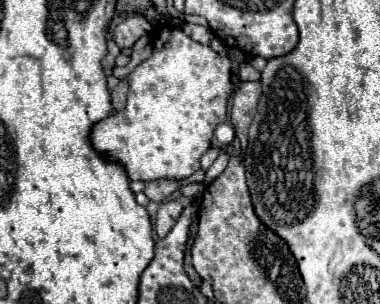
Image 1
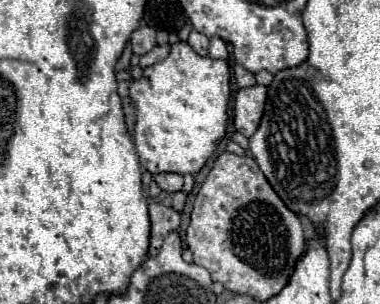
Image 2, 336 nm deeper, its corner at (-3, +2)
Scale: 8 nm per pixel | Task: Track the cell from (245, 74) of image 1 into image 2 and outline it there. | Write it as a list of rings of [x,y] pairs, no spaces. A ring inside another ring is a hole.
[[[235,63],[233,71],[235,71],[235,81],[237,81],[239,87],[251,87],[251,85],[255,85],[255,75],[251,71],[247,71],[241,63]]]

